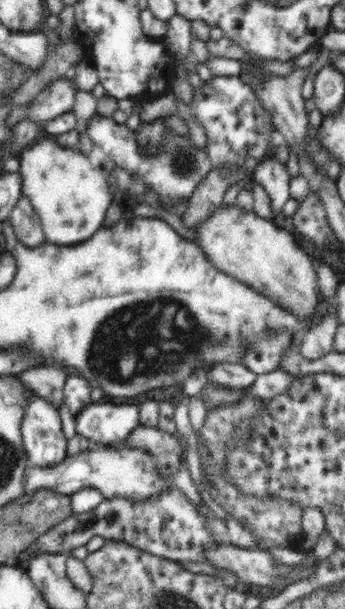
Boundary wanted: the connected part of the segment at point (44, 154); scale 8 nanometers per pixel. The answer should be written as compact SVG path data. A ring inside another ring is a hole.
M53 136L42 140L35 145L26 147L17 157L19 182L21 184L21 196L28 199L34 208L43 228L45 241L55 245L75 245L90 239L95 232L102 228L106 210L114 201L110 187L108 187L108 176L105 169L92 166L88 156L79 149L60 147L56 144Z

